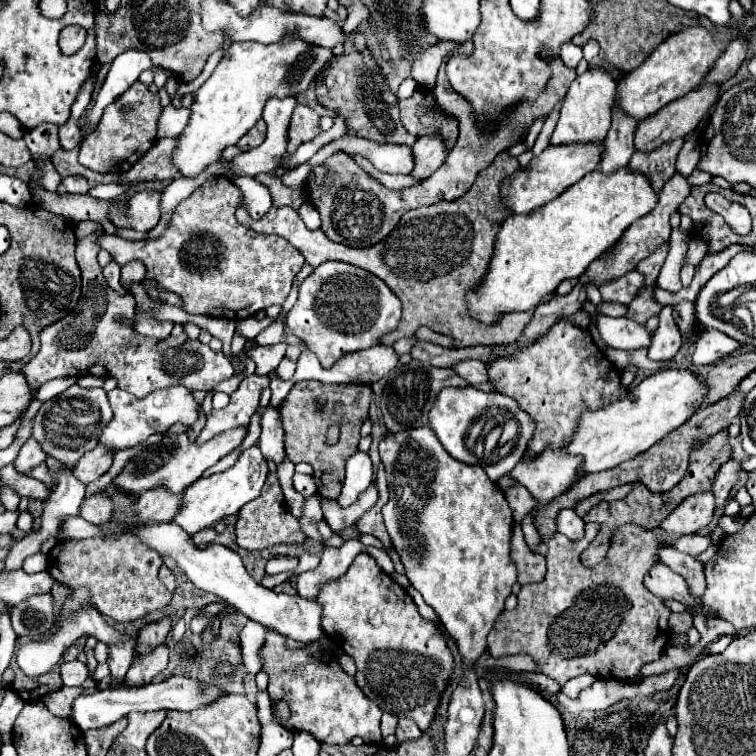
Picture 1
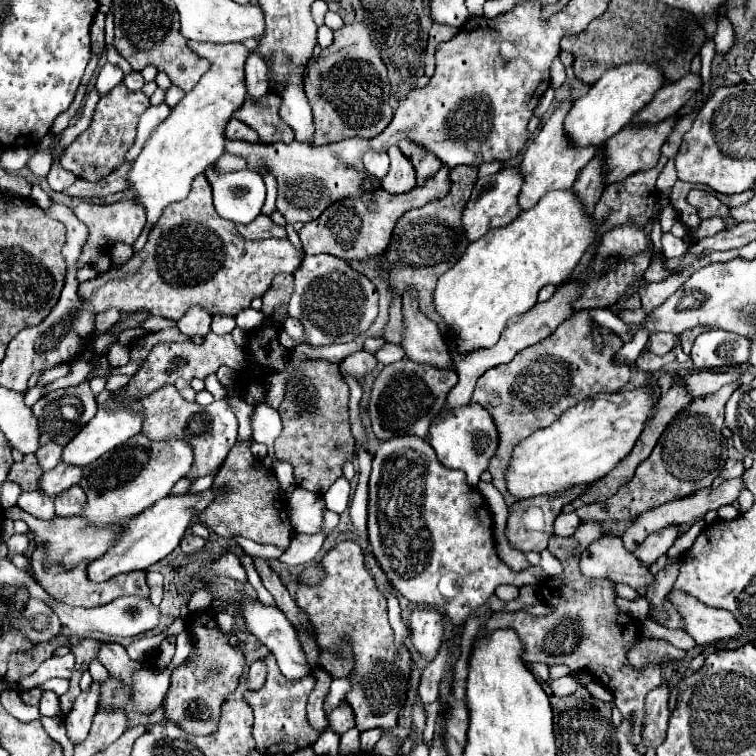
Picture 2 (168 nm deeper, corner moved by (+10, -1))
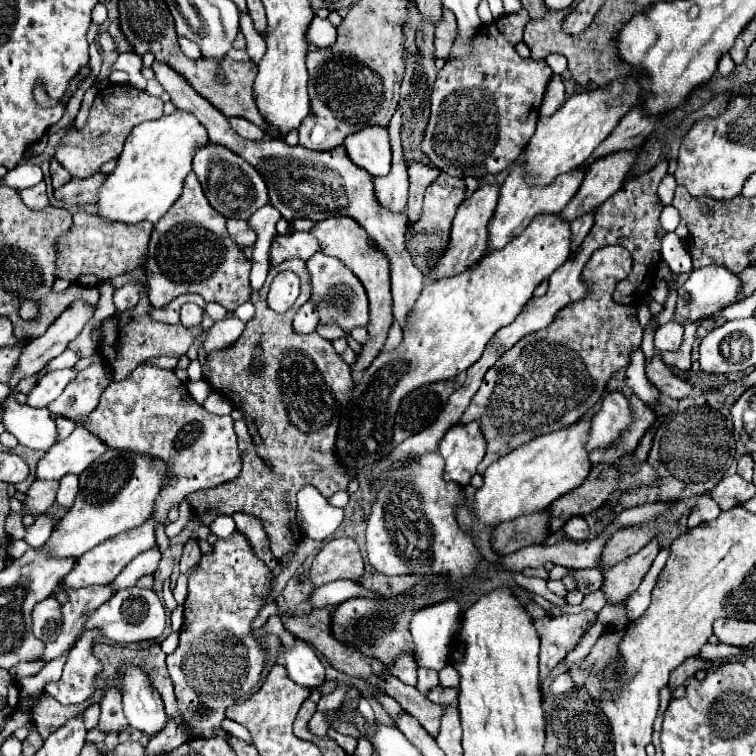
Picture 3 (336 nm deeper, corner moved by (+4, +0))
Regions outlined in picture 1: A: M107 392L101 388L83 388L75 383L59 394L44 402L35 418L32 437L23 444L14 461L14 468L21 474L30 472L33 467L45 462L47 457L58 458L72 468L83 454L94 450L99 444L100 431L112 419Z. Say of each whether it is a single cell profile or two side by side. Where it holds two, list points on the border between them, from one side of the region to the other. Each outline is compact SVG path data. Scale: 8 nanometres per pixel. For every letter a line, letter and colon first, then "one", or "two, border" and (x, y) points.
A: two, border (31, 437), (40, 444), (41, 449), (48, 456)

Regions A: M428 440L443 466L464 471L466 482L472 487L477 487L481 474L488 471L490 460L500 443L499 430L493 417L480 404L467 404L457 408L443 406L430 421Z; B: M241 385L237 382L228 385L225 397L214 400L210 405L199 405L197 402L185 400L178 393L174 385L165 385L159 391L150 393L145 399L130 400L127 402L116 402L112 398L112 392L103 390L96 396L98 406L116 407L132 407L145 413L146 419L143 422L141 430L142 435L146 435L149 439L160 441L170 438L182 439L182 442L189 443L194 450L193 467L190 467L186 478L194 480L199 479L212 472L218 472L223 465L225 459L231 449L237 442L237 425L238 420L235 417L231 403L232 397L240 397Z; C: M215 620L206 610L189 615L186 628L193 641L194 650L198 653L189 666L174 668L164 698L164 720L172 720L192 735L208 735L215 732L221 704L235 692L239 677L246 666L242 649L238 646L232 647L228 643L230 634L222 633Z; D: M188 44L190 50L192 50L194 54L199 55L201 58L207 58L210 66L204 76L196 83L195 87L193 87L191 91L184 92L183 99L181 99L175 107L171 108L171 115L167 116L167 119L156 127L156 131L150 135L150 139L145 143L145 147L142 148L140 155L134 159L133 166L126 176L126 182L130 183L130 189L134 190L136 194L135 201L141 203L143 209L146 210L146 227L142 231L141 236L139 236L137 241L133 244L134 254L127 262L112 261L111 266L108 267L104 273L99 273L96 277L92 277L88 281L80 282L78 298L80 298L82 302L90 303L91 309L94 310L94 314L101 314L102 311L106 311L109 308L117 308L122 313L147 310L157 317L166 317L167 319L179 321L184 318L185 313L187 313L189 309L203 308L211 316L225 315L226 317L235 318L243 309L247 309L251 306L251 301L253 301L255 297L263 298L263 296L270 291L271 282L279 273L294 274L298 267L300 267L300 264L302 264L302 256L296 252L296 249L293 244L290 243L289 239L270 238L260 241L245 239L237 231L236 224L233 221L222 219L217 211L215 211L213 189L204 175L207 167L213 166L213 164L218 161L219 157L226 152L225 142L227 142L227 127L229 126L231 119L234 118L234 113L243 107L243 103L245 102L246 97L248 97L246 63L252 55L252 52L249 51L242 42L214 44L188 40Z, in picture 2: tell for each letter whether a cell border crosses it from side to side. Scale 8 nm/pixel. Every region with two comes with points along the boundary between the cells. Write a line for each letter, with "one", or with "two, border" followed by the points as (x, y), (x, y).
A: one
B: one
C: one
D: two, border (203, 174), (192, 181), (184, 198), (171, 202), (163, 210), (140, 250), (134, 252)

